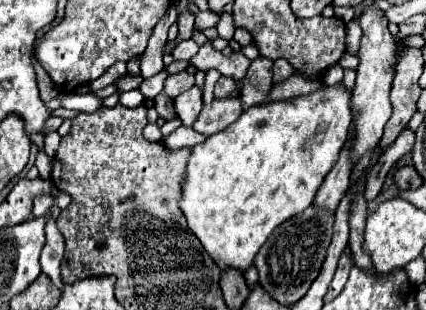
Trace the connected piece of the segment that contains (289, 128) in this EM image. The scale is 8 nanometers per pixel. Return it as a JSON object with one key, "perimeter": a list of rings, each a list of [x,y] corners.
{"perimeter":[[[338,82],[292,100],[268,102],[258,108],[252,106],[226,130],[208,136],[206,142],[192,148],[180,208],[190,230],[220,268],[238,268],[244,272],[254,262],[256,252],[268,240],[272,230],[312,204],[324,176],[332,170],[348,140],[350,98],[352,92]]]}

